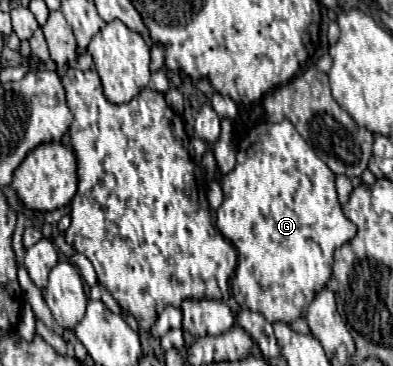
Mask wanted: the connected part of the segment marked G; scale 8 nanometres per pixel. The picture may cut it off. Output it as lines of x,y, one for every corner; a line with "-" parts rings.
291,122
255,126
239,144
235,168
221,176
223,204
217,210
217,230
235,246
237,268
231,280
233,298
241,308
261,312
267,322
293,324
303,316
311,298
327,286
331,278
333,252
337,246
349,242
355,236
355,224
351,224
337,200
335,174
327,164
303,142

